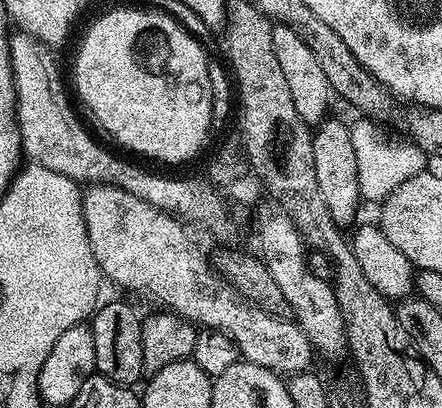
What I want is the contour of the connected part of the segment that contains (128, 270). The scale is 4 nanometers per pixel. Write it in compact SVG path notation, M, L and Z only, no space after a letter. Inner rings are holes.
M93 184L83 192L83 217L89 234L89 246L93 250L93 258L99 264L100 273L106 279L108 276L117 287L127 292L136 292L139 296L148 296L155 306L175 312L196 326L204 324L204 329L226 333L239 348L242 359L257 366L265 366L271 372L294 374L306 372L312 367L311 343L294 319L274 316L264 308L248 304L232 284L217 274L209 256L207 260L201 249L183 240L180 221L172 213L159 211L141 198L129 194L129 190L112 184Z

